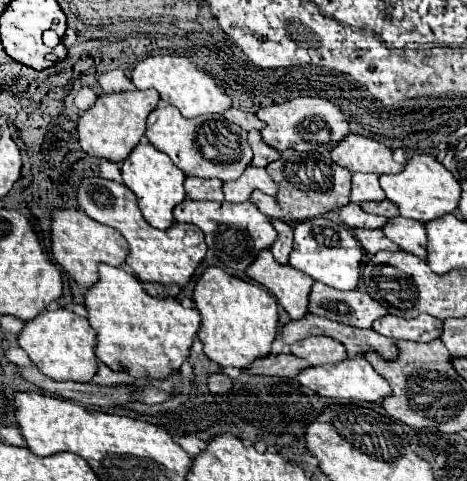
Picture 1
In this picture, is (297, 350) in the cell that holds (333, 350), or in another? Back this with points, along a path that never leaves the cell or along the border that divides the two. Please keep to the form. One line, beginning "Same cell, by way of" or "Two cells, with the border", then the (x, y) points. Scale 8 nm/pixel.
Same cell, by way of (315, 346)

